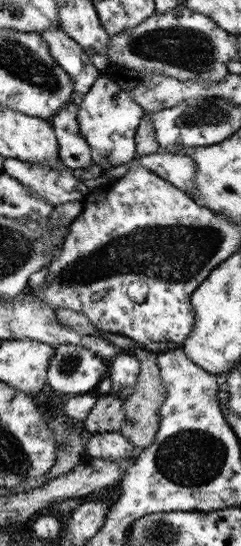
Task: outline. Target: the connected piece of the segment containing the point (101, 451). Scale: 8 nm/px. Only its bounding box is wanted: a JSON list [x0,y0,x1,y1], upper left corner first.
[88,432,138,461]

